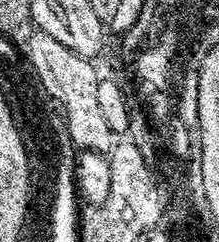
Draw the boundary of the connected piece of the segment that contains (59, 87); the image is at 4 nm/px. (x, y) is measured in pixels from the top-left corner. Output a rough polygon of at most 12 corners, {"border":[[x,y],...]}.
{"border":[[36,30],[25,46],[37,83],[76,148],[110,152],[86,55]]}

